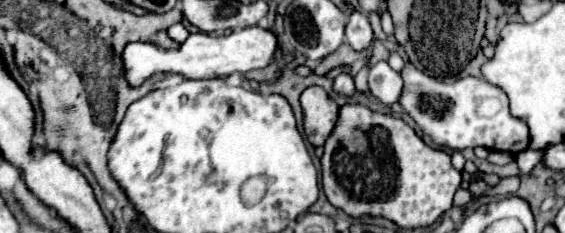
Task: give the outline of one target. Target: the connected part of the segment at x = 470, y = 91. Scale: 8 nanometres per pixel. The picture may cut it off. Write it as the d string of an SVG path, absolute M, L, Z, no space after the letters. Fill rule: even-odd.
M404 65L400 75L404 89L398 103L416 121L420 131L436 145L458 151L466 147L486 147L490 151L504 149L508 153L520 153L522 137L530 137L528 125L522 119L510 115L506 93L480 77L464 77L454 83L444 83L424 75L412 65Z

